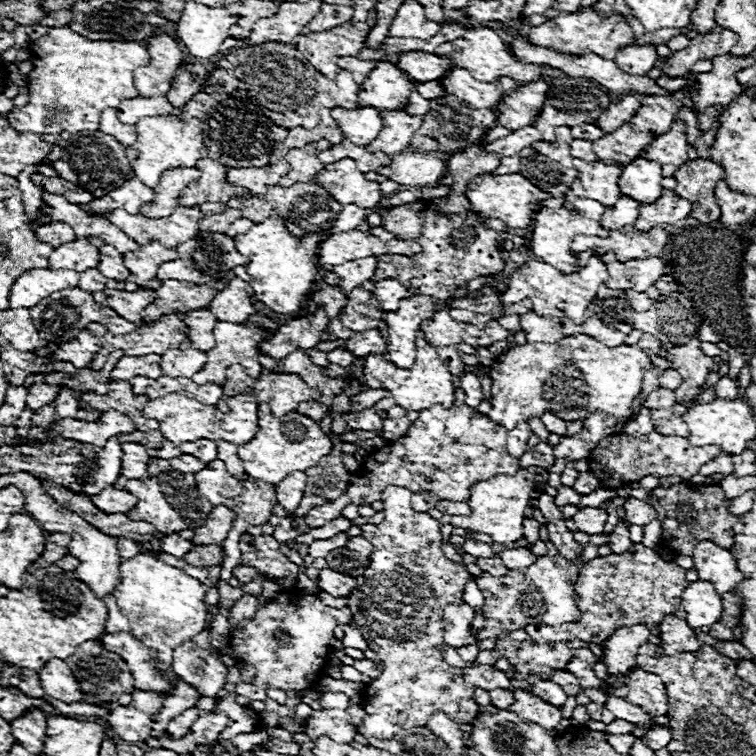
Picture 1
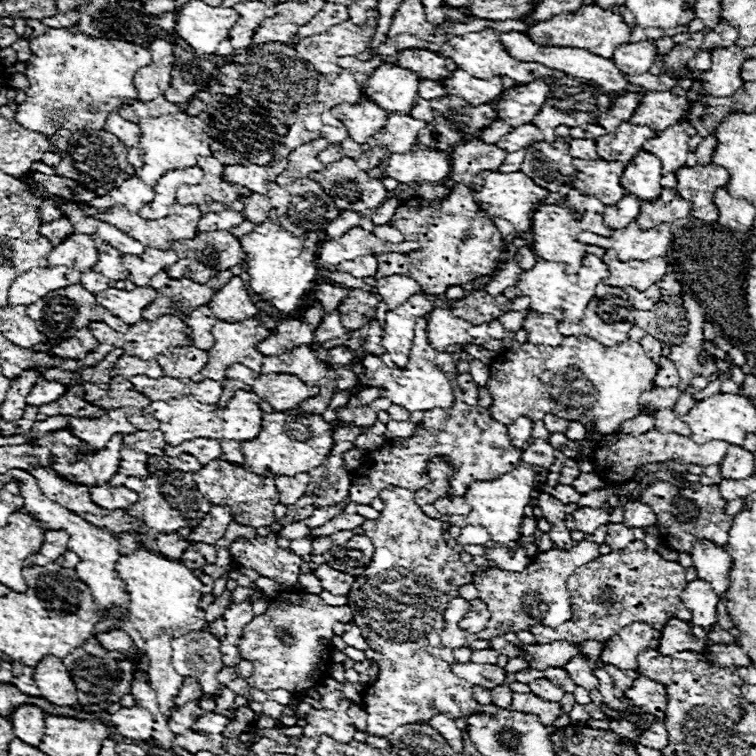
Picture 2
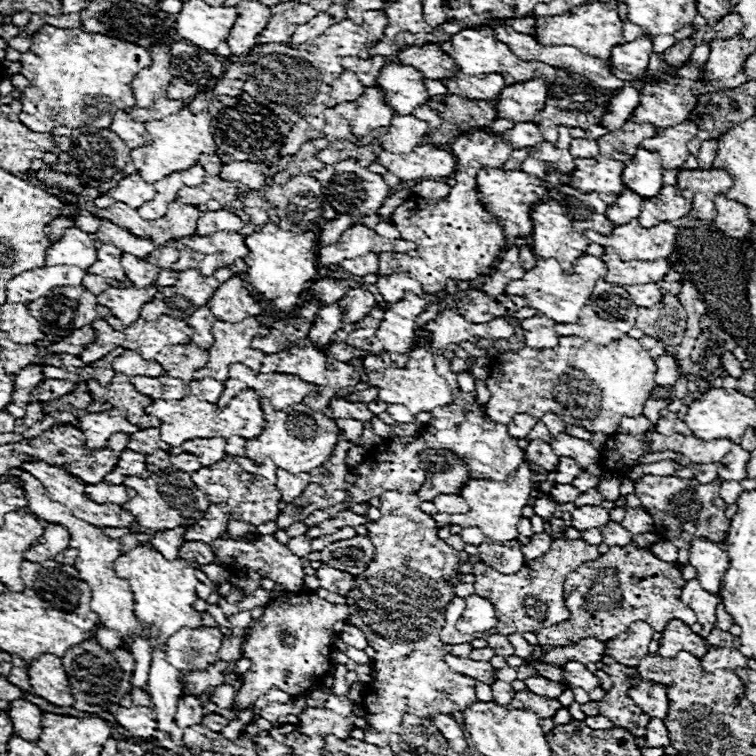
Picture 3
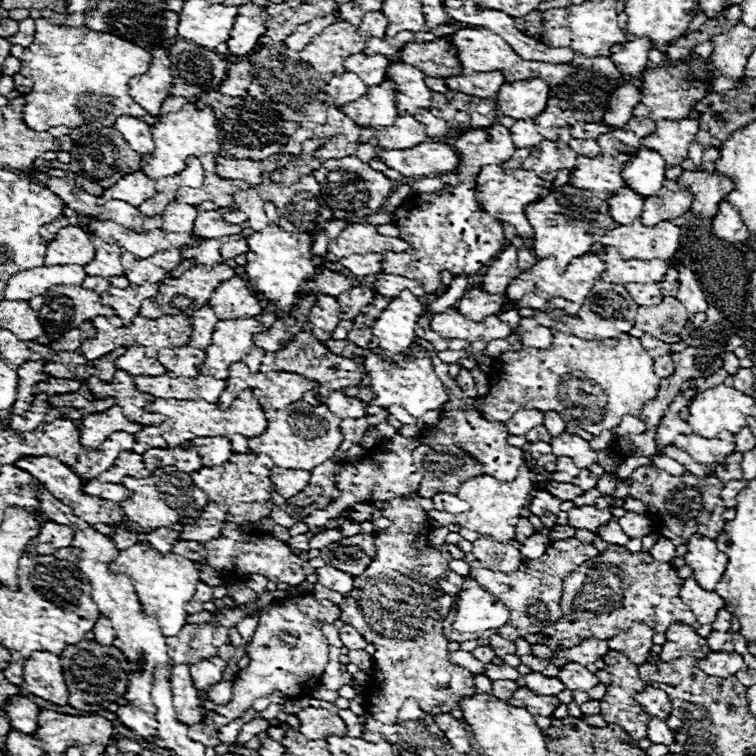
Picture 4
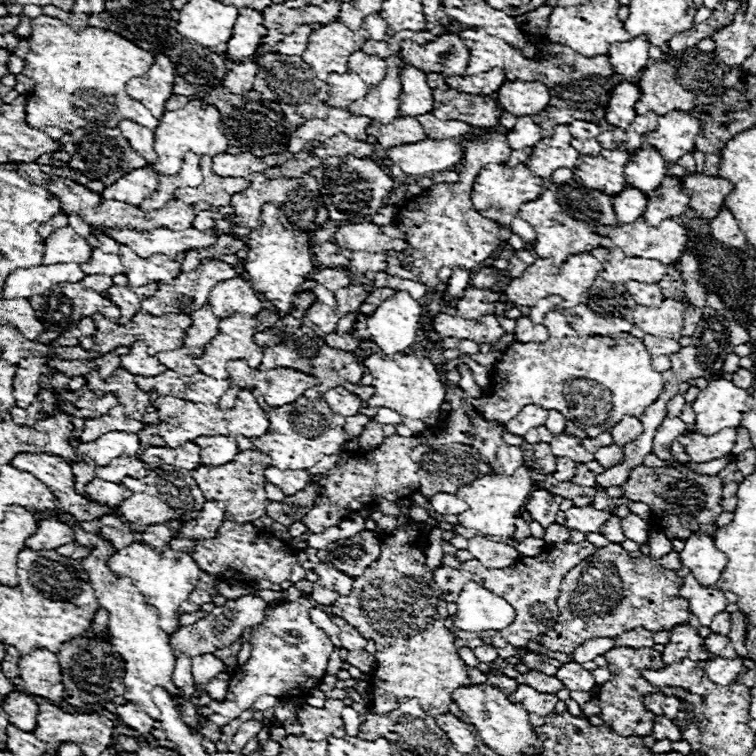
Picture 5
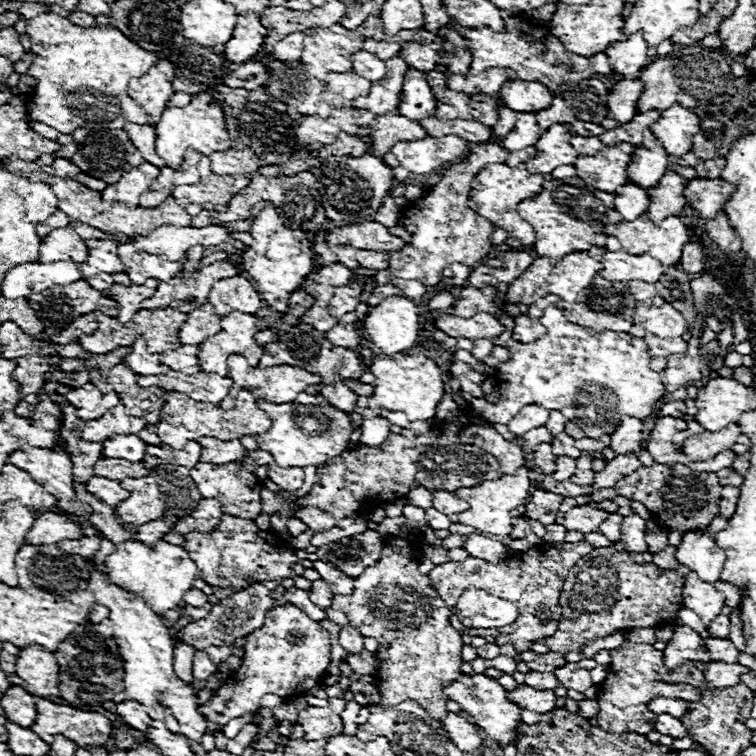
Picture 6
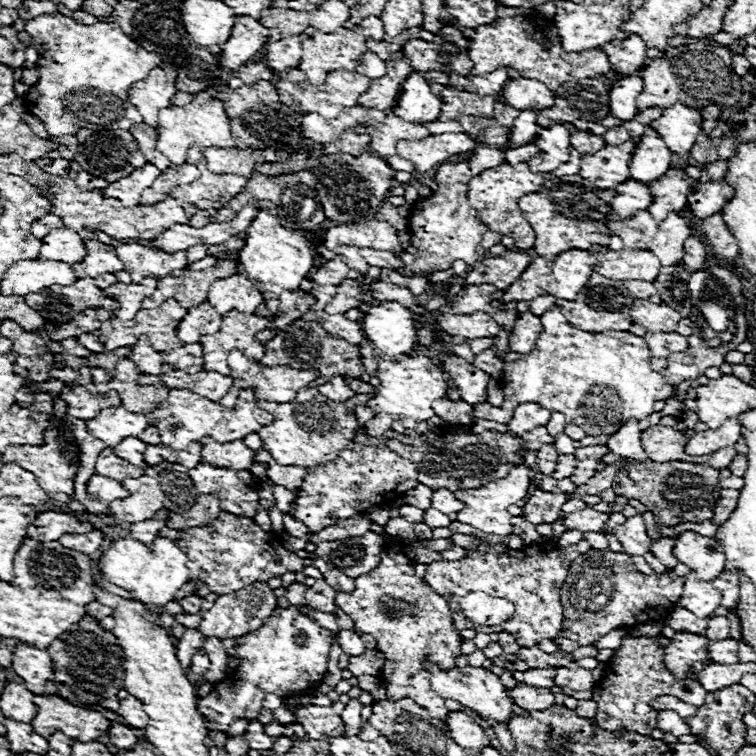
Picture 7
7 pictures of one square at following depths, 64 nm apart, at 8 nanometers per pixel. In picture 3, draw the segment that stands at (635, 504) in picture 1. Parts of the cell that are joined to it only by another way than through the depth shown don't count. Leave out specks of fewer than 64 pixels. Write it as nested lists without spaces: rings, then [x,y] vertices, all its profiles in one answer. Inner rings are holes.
[[[626,508],[626,518],[622,520],[622,526],[630,530],[632,534],[644,534],[654,530],[654,520],[646,512],[646,508]]]

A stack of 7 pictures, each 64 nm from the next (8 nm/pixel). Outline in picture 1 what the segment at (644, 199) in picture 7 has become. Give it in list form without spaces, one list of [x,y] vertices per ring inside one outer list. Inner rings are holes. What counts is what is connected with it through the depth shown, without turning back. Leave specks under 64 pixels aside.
[[[622,196],[618,204],[606,208],[600,218],[600,226],[606,230],[620,230],[624,226],[632,226],[638,218],[638,208],[640,204],[636,200],[630,200],[630,196]]]

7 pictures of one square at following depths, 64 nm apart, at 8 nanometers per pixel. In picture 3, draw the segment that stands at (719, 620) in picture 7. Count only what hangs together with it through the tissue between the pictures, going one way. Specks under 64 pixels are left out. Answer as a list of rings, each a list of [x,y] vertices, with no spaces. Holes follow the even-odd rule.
[[[720,604],[716,610],[716,628],[722,628],[724,631],[728,631],[728,628],[734,624],[732,622],[732,618],[730,618],[730,614],[724,610],[724,604]]]

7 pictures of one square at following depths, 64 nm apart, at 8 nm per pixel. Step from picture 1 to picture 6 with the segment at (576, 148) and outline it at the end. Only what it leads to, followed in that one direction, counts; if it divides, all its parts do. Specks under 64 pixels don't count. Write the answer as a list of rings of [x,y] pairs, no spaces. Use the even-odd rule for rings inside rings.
[[[572,136],[570,144],[576,148],[576,152],[578,152],[578,154],[586,154],[586,156],[596,156],[596,154],[604,148],[604,146],[602,146],[602,142],[600,142],[596,136],[592,136],[592,138]]]

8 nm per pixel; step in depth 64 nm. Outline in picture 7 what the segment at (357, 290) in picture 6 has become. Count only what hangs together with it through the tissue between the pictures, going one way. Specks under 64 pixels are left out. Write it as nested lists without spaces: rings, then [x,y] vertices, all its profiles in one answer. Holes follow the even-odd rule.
[[[344,280],[338,290],[336,296],[328,302],[328,306],[324,308],[326,314],[344,314],[350,308],[358,308],[362,304],[362,284],[358,280]]]

